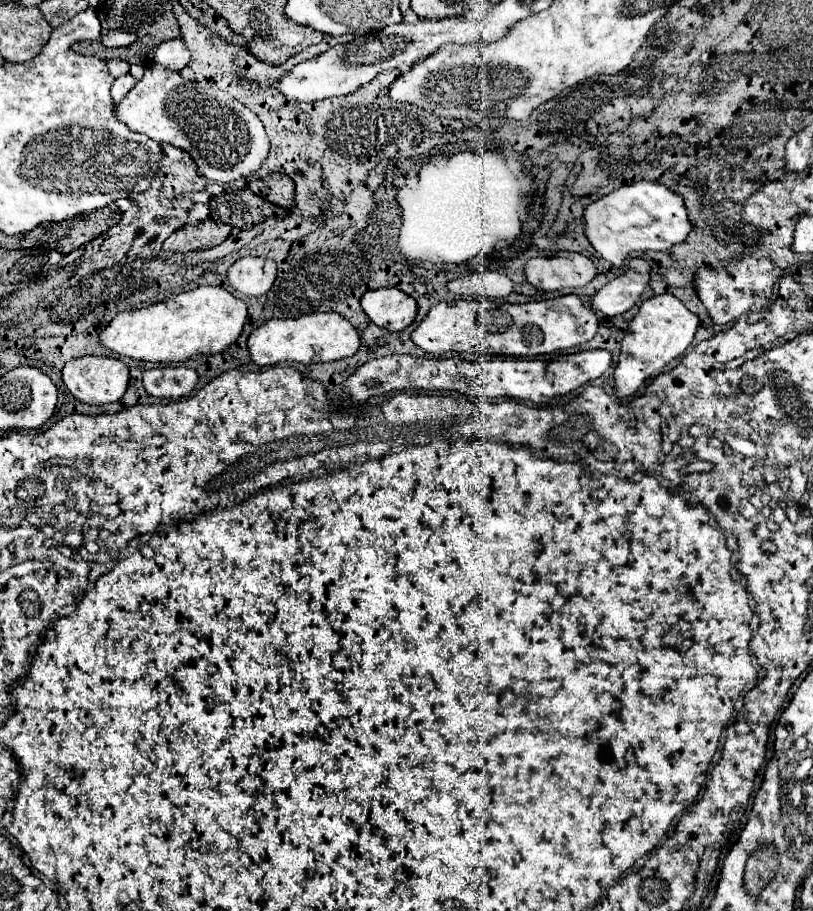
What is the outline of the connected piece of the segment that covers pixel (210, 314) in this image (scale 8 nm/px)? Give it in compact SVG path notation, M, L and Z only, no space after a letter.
M198 286L164 302L120 312L100 330L100 346L118 356L144 362L184 362L222 352L240 336L246 324L246 304L220 286Z

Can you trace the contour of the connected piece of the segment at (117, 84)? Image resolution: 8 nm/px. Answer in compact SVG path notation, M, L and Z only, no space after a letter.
M130 72L124 74L124 76L120 76L120 78L116 78L114 84L112 84L112 100L114 100L114 102L122 100L122 96L126 96L126 92L128 92L132 86L134 86L134 76L132 76Z

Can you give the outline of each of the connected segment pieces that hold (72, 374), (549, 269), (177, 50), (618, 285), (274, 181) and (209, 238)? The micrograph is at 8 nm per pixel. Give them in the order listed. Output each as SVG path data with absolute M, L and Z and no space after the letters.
M84 356L72 360L62 370L62 380L70 394L82 404L110 404L124 396L128 388L128 366L116 358L100 358L100 356Z
M566 252L550 258L532 258L524 266L528 282L544 292L556 292L562 288L582 288L596 276L596 266L590 258Z
M174 38L162 46L158 46L154 54L154 62L162 64L168 70L182 70L190 62L190 50L182 44L180 38Z
M642 258L630 260L630 270L610 280L592 298L592 308L604 316L616 316L628 312L644 292L650 280L650 266Z
M272 172L266 178L260 180L250 180L248 188L258 194L260 198L290 210L294 206L294 182L290 176L280 174L280 172Z
M212 220L186 224L164 240L164 250L172 250L172 252L206 250L222 244L230 236L230 230L232 230L230 224L214 224Z

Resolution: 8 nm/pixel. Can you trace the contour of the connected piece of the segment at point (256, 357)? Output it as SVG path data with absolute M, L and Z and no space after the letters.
M326 312L326 314L308 314L300 318L288 320L270 320L258 326L248 338L248 352L250 358L258 366L272 366L278 362L334 362L356 354L360 346L360 336L356 328L340 314Z

